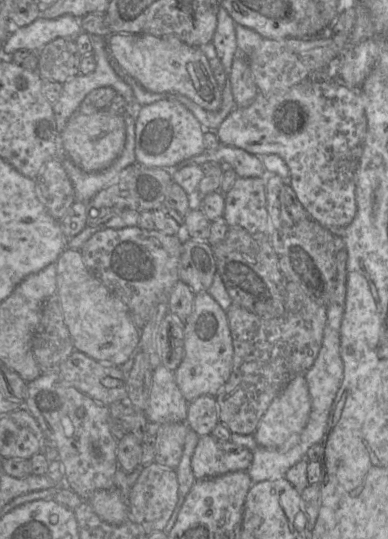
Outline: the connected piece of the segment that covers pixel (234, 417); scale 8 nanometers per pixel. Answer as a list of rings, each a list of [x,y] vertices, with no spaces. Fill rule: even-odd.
[[[286,282],[285,312],[273,319],[258,315],[231,304],[226,311],[233,344],[233,365],[229,379],[215,397],[218,404],[219,422],[226,425],[231,433],[254,434],[271,402],[281,393],[287,383],[313,365],[322,345],[327,320],[326,306],[317,303],[303,293],[296,284]]]

